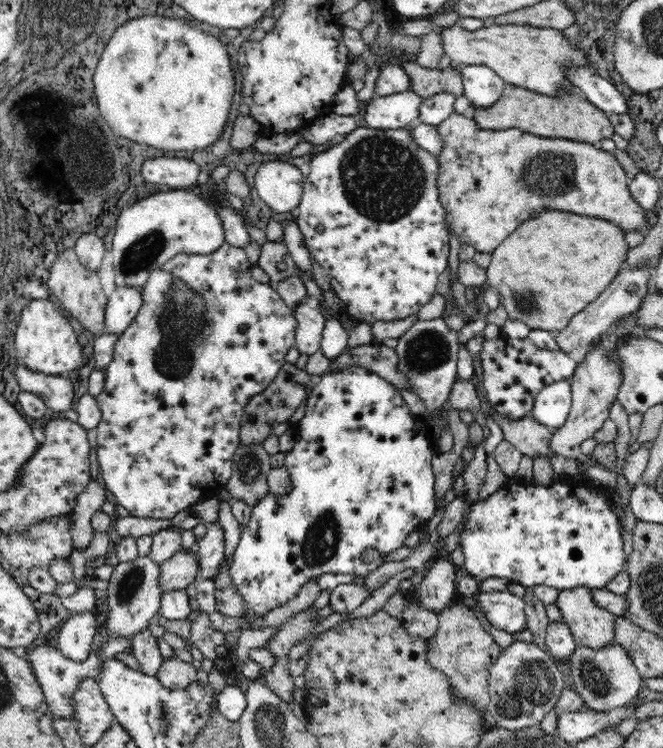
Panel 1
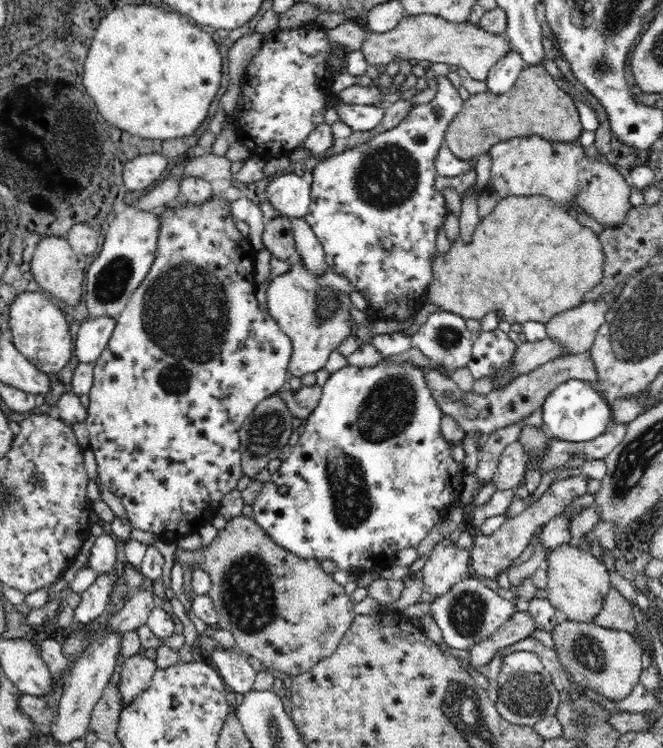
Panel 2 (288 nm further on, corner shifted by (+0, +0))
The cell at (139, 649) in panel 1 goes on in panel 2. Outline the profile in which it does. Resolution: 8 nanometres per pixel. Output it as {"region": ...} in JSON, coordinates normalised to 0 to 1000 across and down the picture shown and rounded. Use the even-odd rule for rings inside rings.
{"region":[[[220,874],[196,877],[184,888],[184,898],[181,898],[184,941],[193,944],[202,933],[208,933],[208,928],[214,928],[226,917],[235,898],[238,898],[238,888],[232,880],[223,880]]]}

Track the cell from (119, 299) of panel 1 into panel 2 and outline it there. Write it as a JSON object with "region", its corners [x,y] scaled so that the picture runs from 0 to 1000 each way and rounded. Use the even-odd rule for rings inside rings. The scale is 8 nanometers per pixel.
{"region":[[[166,422],[127,430],[118,441],[115,463],[112,463],[118,487],[145,487],[148,479],[154,479],[154,471],[166,460],[172,439],[175,439],[175,428]]]}

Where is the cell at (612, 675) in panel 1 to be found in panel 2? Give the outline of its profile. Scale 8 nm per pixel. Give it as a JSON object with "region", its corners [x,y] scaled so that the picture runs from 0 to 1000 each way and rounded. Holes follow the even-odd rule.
{"region":[[[848,826],[845,834],[833,842],[833,853],[836,864],[842,866],[848,890],[878,920],[893,920],[920,939],[932,939],[947,933],[956,917],[965,912],[965,904],[971,898],[968,866],[962,864],[956,848],[941,842],[917,842],[896,832],[881,834]]]}

